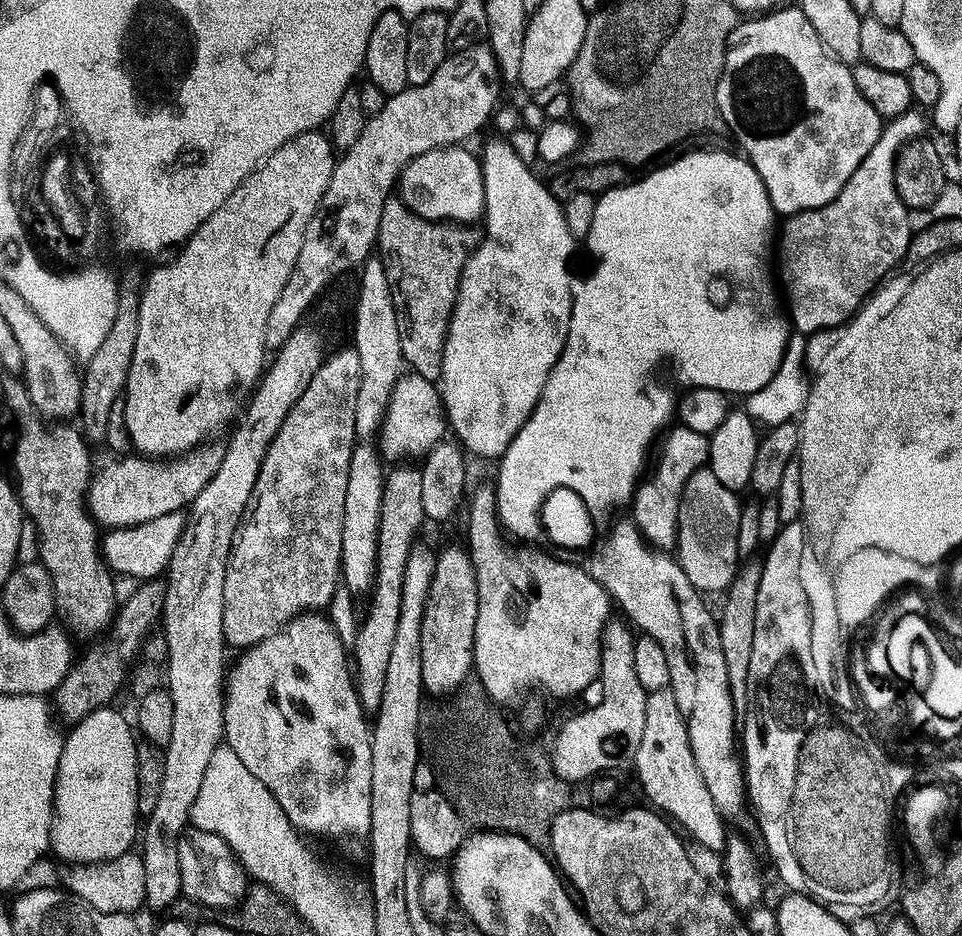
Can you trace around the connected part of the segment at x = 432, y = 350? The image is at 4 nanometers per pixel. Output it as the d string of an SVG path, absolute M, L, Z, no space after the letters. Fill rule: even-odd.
M389 198L382 206L376 248L392 287L403 363L415 375L433 382L440 378L444 339L460 289L460 275L470 250L478 243L477 233L475 236L471 230L463 223L420 217L400 198Z

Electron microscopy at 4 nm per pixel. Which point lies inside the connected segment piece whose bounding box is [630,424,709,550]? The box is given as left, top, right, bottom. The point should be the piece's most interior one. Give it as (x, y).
(655, 507)

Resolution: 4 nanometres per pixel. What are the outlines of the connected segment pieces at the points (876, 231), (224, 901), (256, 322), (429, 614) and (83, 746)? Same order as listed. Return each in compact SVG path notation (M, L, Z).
M909 110L891 117L881 127L878 142L874 142L870 154L866 154L866 158L858 162L858 170L850 174L846 186L842 186L842 190L829 204L805 212L795 212L783 221L784 229L781 232L779 229L778 232L778 244L780 240L778 280L782 285L782 296L786 301L786 312L790 317L791 327L797 333L811 334L820 332L823 328L839 329L847 325L855 317L852 315L859 310L860 303L875 290L876 283L899 260L903 261L907 257L908 243L911 242L914 233L908 221L910 209L896 193L894 170L896 156L901 146L909 140L923 137L924 124L926 128L926 116L920 110Z
M189 827L178 842L178 859L181 867L183 897L198 903L204 910L232 908L241 903L250 887L250 877L238 856L218 834Z
M323 131L304 132L295 136L290 142L283 144L274 154L265 158L264 163L250 173L246 179L229 196L198 230L183 241L180 253L169 264L147 273L143 281L138 306L138 332L134 341L132 365L129 368L128 380L125 382L123 399L125 402L125 424L131 440L131 447L145 458L175 458L191 452L193 448L205 443L219 428L227 429L237 419L238 413L245 407L246 401L253 393L262 373L266 368L266 345L264 331L270 318L270 310L274 310L274 302L278 302L278 294L282 294L282 286L290 278L294 270L294 262L298 262L298 254L302 250L304 235L312 216L320 207L320 199L324 196L326 186L330 182L330 174L334 167L334 147Z
M461 545L440 550L419 630L422 680L429 695L449 695L458 690L461 683L471 675L474 668L473 642L477 614L477 576L474 574L472 557Z
M105 706L88 713L83 720L75 725L76 728L71 733L70 731L64 737L64 749L60 755L58 762L58 770L56 771L56 789L54 790L54 798L52 799L52 838L50 841L51 851L57 852L62 859L68 860L72 864L96 864L99 860L113 860L119 856L124 855L133 847L132 839L134 841L138 836L138 813L136 810L136 757L138 740L134 735L133 725L120 712L115 712L115 707Z

